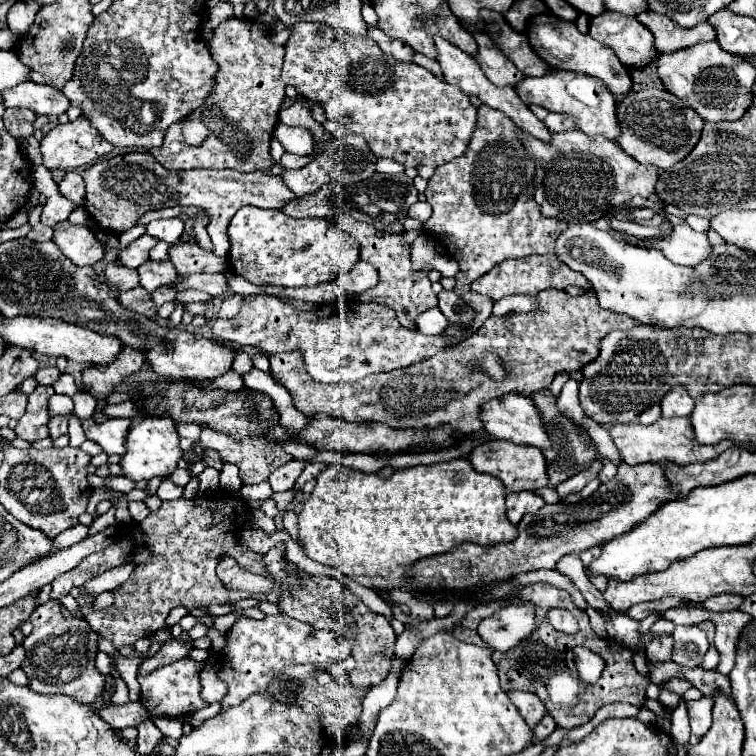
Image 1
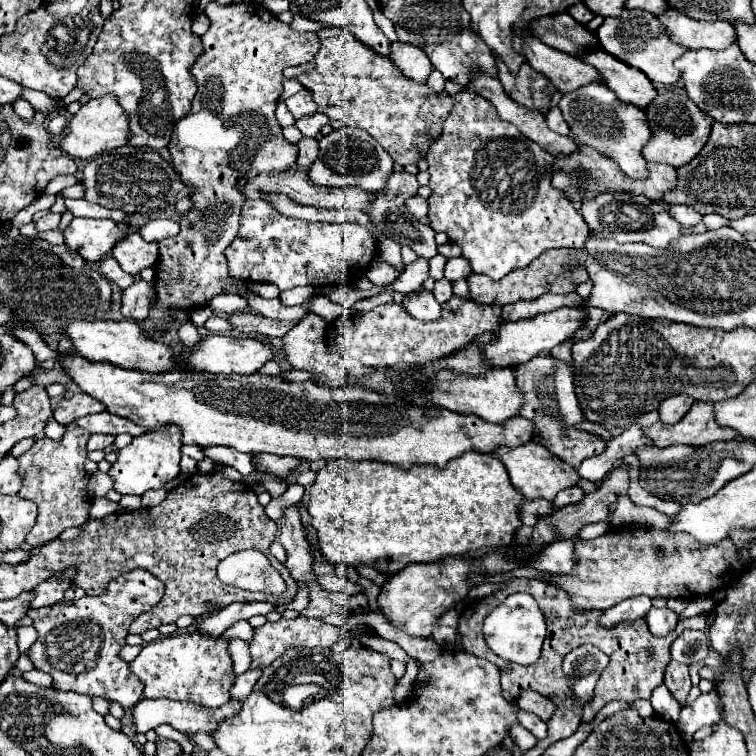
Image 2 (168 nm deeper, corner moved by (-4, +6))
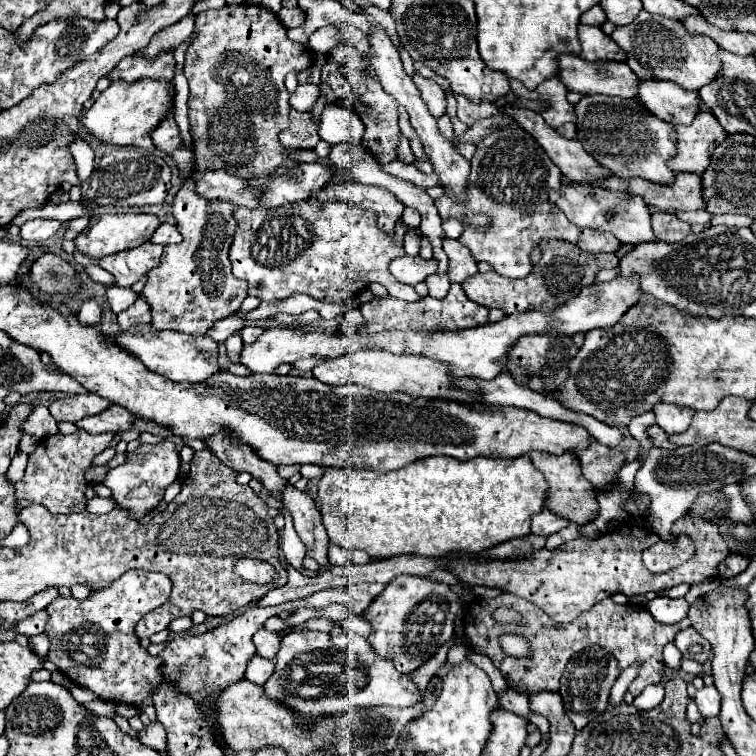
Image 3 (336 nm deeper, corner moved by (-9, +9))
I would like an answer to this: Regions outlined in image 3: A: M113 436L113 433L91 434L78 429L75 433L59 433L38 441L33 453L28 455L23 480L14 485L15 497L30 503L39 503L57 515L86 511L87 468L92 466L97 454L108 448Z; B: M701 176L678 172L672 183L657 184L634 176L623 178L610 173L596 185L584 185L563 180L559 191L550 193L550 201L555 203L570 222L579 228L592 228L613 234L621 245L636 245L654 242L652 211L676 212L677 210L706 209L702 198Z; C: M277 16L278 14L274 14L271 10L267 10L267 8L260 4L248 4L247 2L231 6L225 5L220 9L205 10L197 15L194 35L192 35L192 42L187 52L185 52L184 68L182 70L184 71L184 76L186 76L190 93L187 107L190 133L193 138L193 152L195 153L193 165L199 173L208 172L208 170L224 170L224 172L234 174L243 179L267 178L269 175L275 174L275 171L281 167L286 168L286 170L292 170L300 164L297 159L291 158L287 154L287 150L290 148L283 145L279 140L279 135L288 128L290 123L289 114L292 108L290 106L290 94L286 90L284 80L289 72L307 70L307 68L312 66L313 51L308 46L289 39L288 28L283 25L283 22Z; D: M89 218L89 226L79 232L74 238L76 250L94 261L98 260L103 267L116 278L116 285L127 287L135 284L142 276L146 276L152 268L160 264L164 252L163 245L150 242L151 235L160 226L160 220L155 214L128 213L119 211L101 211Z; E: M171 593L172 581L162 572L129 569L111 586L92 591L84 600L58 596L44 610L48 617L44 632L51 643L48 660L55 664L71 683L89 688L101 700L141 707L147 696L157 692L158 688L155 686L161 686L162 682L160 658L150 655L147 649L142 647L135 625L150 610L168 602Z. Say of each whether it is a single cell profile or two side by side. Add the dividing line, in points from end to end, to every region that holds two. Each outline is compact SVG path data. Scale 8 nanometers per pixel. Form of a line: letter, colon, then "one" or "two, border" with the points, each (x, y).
A: one
B: two, border (597, 185), (638, 194), (653, 209)
C: one
D: two, border (149, 241), (104, 255), (98, 260)
E: one

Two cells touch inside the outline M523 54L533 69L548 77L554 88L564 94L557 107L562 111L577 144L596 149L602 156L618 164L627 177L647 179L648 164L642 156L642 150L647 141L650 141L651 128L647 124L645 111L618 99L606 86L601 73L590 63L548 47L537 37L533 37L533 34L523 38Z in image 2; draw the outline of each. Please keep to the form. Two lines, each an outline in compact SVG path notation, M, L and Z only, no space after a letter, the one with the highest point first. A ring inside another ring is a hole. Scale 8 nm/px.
M533 34L523 38L523 54L526 62L548 77L560 93L572 94L574 90L590 83L605 84L601 73L590 63L548 47Z
M590 83L574 90L572 94L564 94L557 107L562 111L577 144L596 149L602 156L618 164L621 171L631 179L648 178L648 164L642 156L642 150L650 141L651 128L644 110L618 99L606 84L598 83Z

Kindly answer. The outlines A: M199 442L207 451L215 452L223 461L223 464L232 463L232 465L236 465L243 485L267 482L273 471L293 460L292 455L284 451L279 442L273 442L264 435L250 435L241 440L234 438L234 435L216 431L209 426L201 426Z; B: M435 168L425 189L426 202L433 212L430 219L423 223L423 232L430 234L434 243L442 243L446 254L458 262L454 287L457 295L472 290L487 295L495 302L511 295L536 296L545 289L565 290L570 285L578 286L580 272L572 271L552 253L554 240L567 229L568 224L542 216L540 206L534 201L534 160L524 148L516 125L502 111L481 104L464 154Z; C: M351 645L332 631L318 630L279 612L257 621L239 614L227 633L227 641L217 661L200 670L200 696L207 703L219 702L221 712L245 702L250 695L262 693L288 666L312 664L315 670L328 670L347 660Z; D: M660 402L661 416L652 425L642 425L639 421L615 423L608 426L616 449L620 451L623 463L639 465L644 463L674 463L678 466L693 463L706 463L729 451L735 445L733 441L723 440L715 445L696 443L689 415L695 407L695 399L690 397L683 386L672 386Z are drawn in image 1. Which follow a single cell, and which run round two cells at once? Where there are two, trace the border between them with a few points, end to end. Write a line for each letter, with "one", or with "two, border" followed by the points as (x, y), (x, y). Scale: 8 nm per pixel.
A: one
B: two, border (551, 253), (507, 258), (474, 280), (470, 289)
C: two, border (217, 660), (218, 668), (215, 674), (226, 685), (225, 693), (218, 701)
D: two, border (660, 416), (674, 416), (688, 416)

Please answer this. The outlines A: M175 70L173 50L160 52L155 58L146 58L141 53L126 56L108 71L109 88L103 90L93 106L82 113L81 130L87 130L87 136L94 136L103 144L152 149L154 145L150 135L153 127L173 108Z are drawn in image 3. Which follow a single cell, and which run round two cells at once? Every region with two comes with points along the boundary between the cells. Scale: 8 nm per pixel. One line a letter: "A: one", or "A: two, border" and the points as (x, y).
A: two, border (111, 83), (118, 80), (132, 82), (144, 77), (171, 83)

